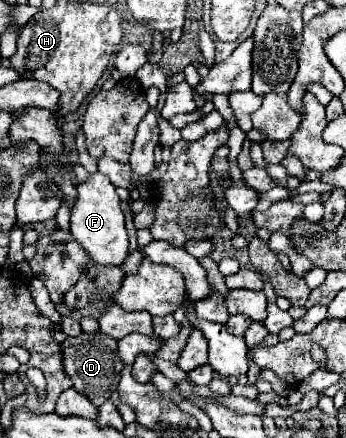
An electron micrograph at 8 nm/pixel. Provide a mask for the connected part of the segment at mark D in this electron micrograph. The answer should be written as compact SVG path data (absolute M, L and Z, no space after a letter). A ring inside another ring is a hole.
M83 332L77 338L67 338L63 342L63 362L65 362L67 376L71 376L73 388L83 396L87 396L95 406L101 406L103 402L107 402L111 392L117 390L119 376L123 370L123 362L117 352L117 340L101 332L95 332L95 334Z

